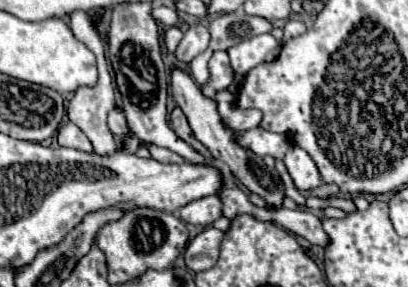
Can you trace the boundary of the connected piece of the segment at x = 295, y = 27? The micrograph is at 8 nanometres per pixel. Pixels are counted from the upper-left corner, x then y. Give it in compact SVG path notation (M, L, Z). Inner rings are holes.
M289 19L289 21L285 23L283 31L285 31L285 39L283 39L283 41L287 41L287 39L291 39L291 37L297 37L297 35L305 33L307 27L305 27L305 23L299 21L299 19Z

